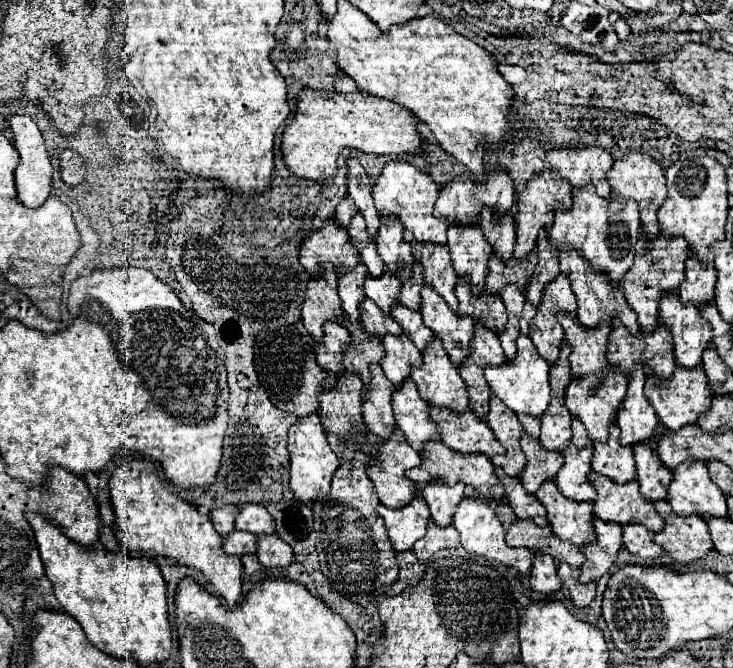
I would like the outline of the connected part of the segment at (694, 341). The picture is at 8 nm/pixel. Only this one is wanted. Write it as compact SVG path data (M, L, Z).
M676 293L662 297L660 319L670 327L674 337L674 355L678 365L696 367L702 361L702 351L712 341L712 329L694 305L682 305Z

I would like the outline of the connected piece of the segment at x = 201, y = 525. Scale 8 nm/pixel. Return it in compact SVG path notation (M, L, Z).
M130 457L114 471L108 487L116 513L116 535L132 551L142 551L150 557L162 555L172 563L196 567L212 583L216 593L224 597L228 607L238 605L242 597L240 557L226 555L222 549L222 537L212 527L210 517L198 513L194 505L168 491L154 471L156 465L146 457Z

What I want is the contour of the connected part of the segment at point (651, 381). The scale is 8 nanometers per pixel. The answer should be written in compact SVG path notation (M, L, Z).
M702 365L698 369L674 369L670 379L660 379L654 375L646 375L646 385L644 385L644 393L650 401L650 405L654 407L658 419L662 421L664 427L678 431L684 425L692 425L698 421L700 413L704 413L710 405L710 385L708 385L708 377L702 369Z

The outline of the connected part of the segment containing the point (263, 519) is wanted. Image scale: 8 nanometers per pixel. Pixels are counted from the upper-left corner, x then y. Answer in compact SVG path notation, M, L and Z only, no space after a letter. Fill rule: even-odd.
M256 503L242 505L234 525L236 525L236 529L248 531L254 535L274 533L274 519L270 517L270 513L266 511L264 505L256 505Z

